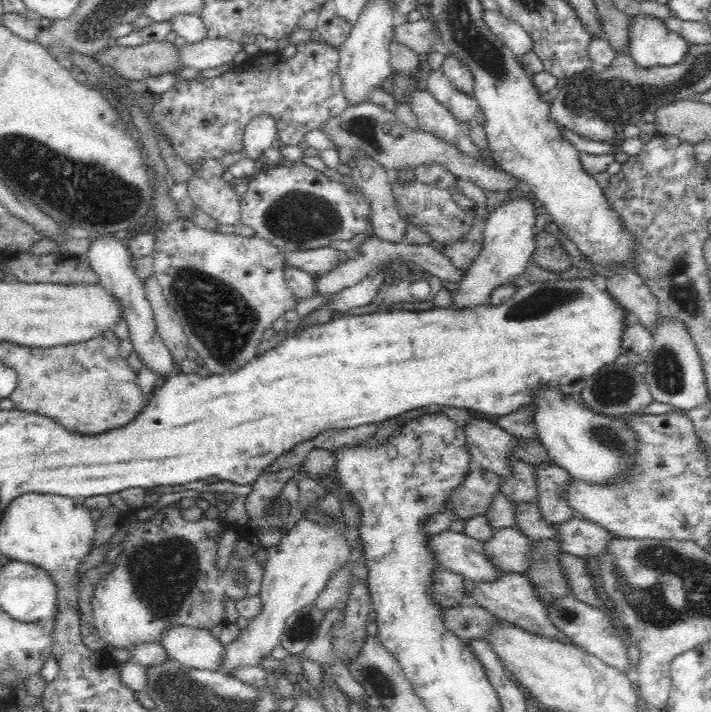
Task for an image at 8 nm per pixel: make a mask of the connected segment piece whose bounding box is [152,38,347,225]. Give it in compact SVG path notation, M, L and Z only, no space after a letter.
M313 38L312 40L306 40L306 42L302 42L302 44L298 44L298 46L296 46L296 54L294 54L294 56L290 56L290 58L281 55L278 50L274 52L258 51L254 56L249 56L240 64L233 66L231 69L229 69L229 71L220 74L220 76L207 79L195 77L192 78L192 80L184 81L179 85L177 82L175 82L174 88L172 88L172 90L168 90L162 94L154 95L154 112L152 112L152 115L154 115L154 121L156 121L156 128L153 129L154 132L156 129L158 129L158 132L164 133L164 135L166 135L166 137L168 137L168 139L174 143L174 147L176 147L176 153L182 157L184 164L188 168L191 168L191 175L186 184L188 185L188 194L197 204L197 208L204 212L204 214L207 214L210 218L217 221L218 224L237 225L241 220L239 196L236 194L233 188L233 184L226 183L220 177L221 174L225 171L222 158L224 158L224 156L226 156L226 154L229 152L242 150L242 139L244 136L245 128L252 122L252 120L258 118L258 116L262 116L262 114L267 114L275 120L278 139L281 143L290 146L302 144L302 142L305 142L305 134L308 131L322 127L322 124L328 122L330 118L334 118L334 116L338 116L340 112L344 112L344 109L347 107L347 102L344 98L341 86L342 81L341 76L339 75L339 48L336 46L324 44Z

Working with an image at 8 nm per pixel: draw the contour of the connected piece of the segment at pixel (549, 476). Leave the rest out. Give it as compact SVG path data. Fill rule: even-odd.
M556 465L536 467L538 471L538 507L546 522L560 525L570 520L579 519L576 509L568 503L568 486L572 475Z

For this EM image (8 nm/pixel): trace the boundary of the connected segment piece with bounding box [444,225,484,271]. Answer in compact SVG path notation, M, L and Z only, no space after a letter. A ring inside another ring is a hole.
M477 225L470 228L466 240L446 244L444 255L454 263L456 268L466 271L476 262L482 248L484 248L484 235L482 227Z

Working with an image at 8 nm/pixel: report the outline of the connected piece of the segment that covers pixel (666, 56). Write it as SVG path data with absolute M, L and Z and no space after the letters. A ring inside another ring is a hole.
M632 17L628 30L629 53L640 66L674 66L688 55L689 43L676 32L668 30L660 18Z

